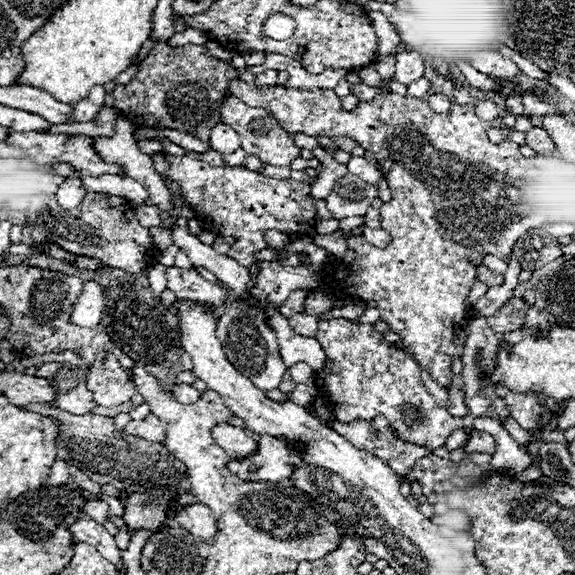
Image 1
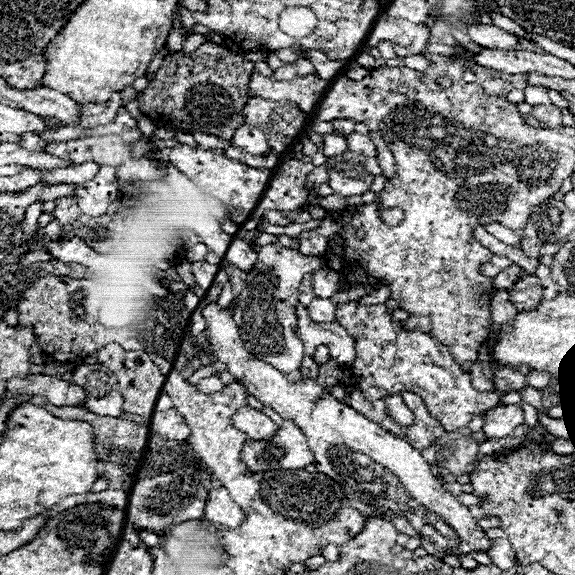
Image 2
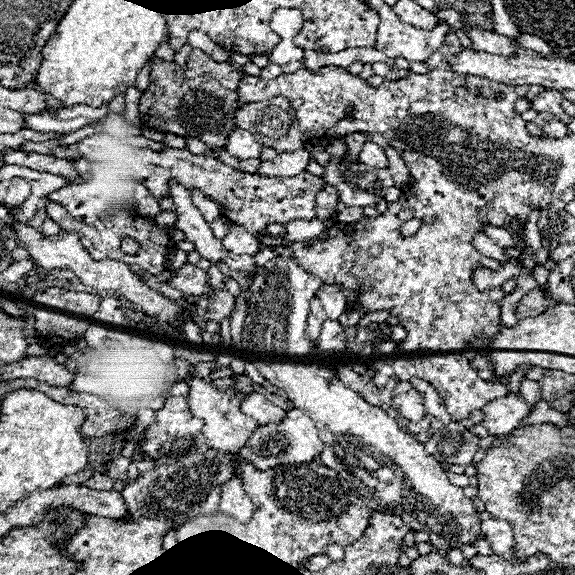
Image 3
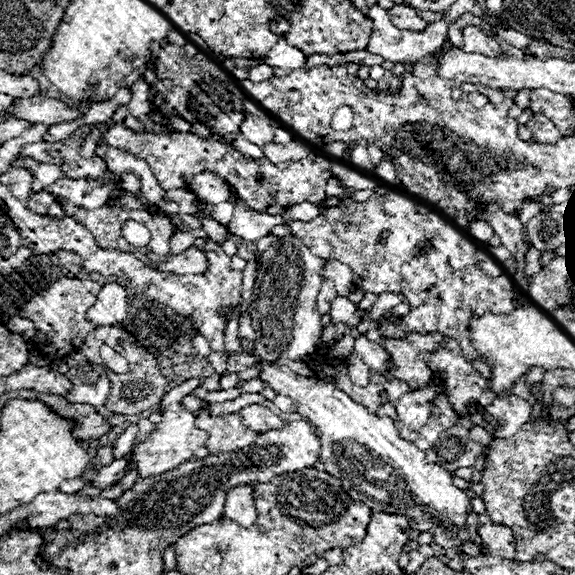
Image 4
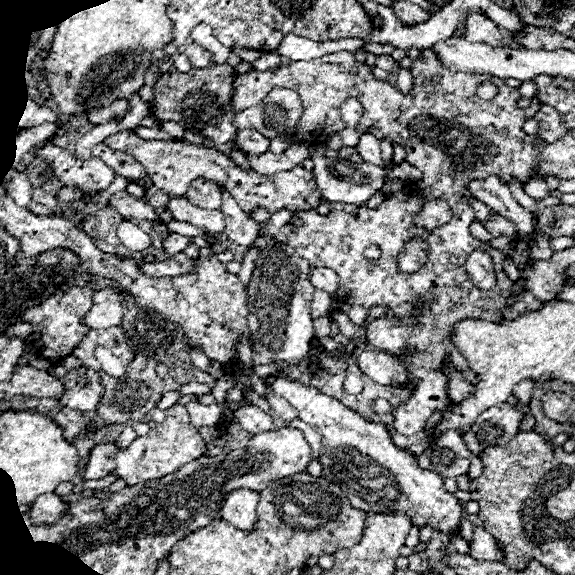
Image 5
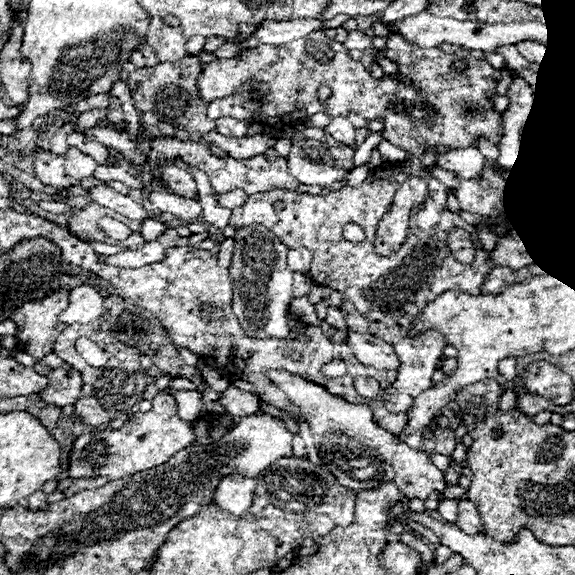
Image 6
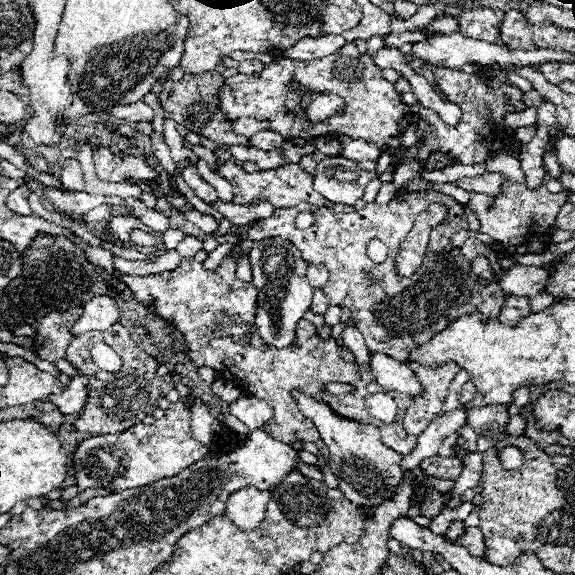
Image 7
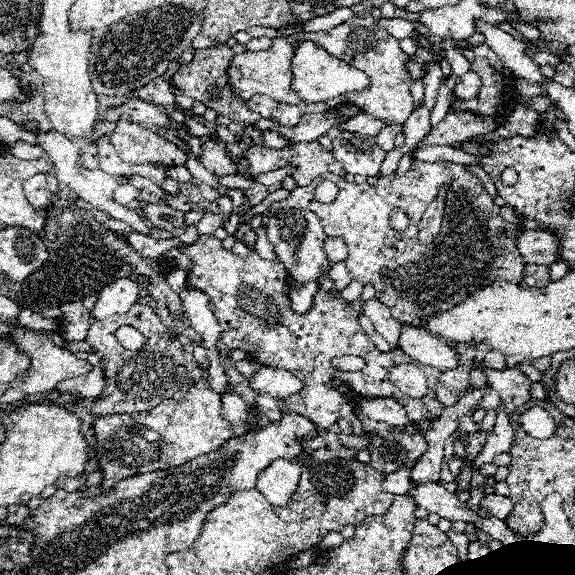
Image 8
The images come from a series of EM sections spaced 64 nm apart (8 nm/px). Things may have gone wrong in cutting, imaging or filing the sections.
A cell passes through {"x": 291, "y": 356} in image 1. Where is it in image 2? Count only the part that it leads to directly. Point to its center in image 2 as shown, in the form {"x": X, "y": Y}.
{"x": 342, "y": 347}

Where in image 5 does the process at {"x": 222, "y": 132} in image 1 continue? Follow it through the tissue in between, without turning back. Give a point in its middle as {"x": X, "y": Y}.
{"x": 251, "y": 142}

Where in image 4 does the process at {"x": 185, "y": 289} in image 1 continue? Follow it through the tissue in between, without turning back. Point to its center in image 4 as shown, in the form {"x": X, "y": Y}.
{"x": 194, "y": 261}

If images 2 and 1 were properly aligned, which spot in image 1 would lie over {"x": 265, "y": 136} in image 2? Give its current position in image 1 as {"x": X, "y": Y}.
{"x": 238, "y": 139}

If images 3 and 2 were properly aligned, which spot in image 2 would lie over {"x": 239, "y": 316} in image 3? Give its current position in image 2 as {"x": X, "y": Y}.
{"x": 233, "y": 297}

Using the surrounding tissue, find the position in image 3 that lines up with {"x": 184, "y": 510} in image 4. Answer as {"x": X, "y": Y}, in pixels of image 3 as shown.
{"x": 183, "y": 502}

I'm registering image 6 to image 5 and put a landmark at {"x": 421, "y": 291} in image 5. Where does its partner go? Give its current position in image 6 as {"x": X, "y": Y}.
{"x": 401, "y": 269}

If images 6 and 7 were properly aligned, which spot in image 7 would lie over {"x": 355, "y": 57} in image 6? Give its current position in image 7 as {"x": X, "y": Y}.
{"x": 385, "y": 77}

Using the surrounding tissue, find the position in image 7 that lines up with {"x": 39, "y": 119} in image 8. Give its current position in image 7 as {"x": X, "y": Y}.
{"x": 23, "y": 135}

